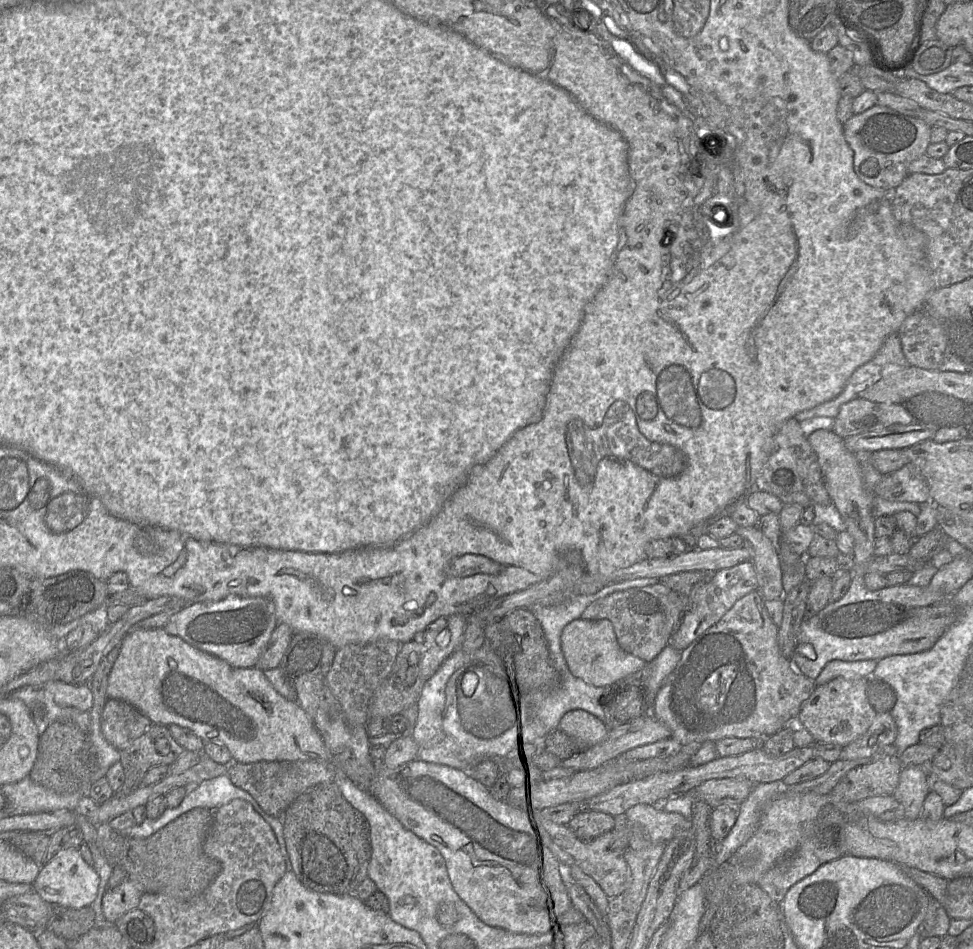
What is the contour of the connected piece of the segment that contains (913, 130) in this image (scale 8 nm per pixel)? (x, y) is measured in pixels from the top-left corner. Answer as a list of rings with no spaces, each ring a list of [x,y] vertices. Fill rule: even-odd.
[[[878,104],[853,114],[843,124],[843,134],[853,151],[853,168],[866,184],[894,190],[909,175],[909,165],[926,154],[931,127],[922,120],[903,115]]]

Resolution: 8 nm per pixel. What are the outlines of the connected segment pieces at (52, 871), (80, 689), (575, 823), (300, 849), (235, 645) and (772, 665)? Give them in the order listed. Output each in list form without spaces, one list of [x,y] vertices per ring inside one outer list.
[[[72,848],[60,851],[49,862],[42,864],[32,886],[42,900],[52,906],[81,909],[90,907],[96,899],[99,882],[95,869],[83,859],[79,849]]]
[[[51,681],[44,687],[59,706],[71,707],[84,712],[90,711],[93,706],[93,694],[88,685]]]
[[[578,810],[569,823],[578,838],[589,841],[611,831],[615,818],[596,810]]]
[[[320,783],[302,793],[297,797],[290,806],[286,809],[281,818],[283,826],[283,834],[286,844],[287,853],[291,863],[291,870],[297,875],[297,878],[307,888],[320,892],[330,893],[335,895],[347,895],[354,894],[359,884],[368,877],[368,865],[372,855],[371,837],[370,837],[370,826],[366,817],[356,808],[354,808],[342,795],[339,787],[336,783]]]
[[[230,595],[217,602],[189,604],[173,614],[164,629],[234,667],[253,668],[258,665],[278,624],[276,607],[270,598]]]
[[[754,590],[737,600],[732,608],[716,624],[707,629],[687,648],[680,652],[680,660],[673,671],[662,681],[654,702],[650,707],[649,715],[665,724],[671,731],[670,737],[677,740],[682,746],[691,742],[702,743],[707,740],[715,742],[727,737],[764,739],[796,721],[801,705],[809,698],[814,687],[814,680],[799,672],[793,662],[782,655],[778,645],[778,627],[769,616],[761,593],[759,590]]]

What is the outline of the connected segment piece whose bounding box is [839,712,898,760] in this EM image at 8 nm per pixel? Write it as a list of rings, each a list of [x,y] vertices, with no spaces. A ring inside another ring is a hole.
[[[891,712],[876,713],[869,729],[845,746],[839,759],[858,760],[880,755],[885,747],[894,744],[897,732],[897,725]]]

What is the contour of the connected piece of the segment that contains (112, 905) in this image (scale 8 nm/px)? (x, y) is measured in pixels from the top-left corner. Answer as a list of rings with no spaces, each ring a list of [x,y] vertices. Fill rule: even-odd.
[[[129,879],[114,888],[108,888],[102,897],[105,919],[115,924],[122,915],[138,908],[143,893],[144,891]]]

